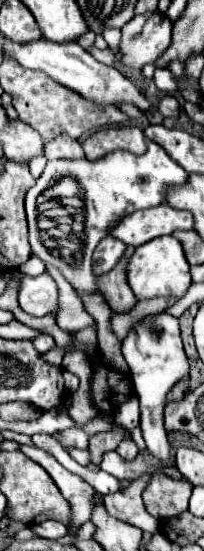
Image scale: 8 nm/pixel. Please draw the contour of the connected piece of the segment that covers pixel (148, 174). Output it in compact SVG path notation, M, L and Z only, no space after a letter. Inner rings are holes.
M148 143L148 149L144 155L134 155L130 151L114 151L108 153L106 157L98 159L98 161L90 161L90 159L78 159L78 161L62 161L62 159L52 159L48 161L44 173L36 179L34 187L28 189L25 196L25 212L27 223L30 225L30 245L32 245L32 255L40 257L44 263L52 263L56 265L64 277L72 283L74 289L78 289L80 293L84 291L94 291L98 293L96 287L96 275L92 273L92 251L96 249L96 245L100 243L100 239L104 239L110 229L124 219L126 215L138 211L138 209L148 209L148 207L156 207L160 203L164 203L164 193L166 187L170 185L182 185L186 183L188 173L176 163L172 161L172 157L156 143ZM60 175L74 175L80 183L80 187L84 189L84 211L86 211L86 243L84 243L84 257L78 263L66 263L61 257L54 257L52 253L40 241L40 229L38 229L37 218L39 211L36 211L36 197L50 187Z

